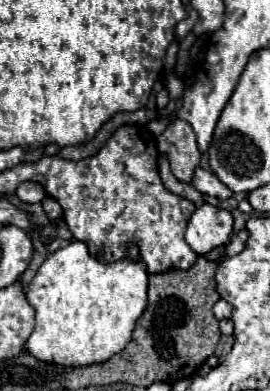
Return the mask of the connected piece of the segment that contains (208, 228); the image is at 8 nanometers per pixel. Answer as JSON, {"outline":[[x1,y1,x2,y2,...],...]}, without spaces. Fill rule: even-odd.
{"outline":[[212,204,200,206,186,228,186,242,196,254,206,254,216,246,228,244,232,234,232,214]]}

